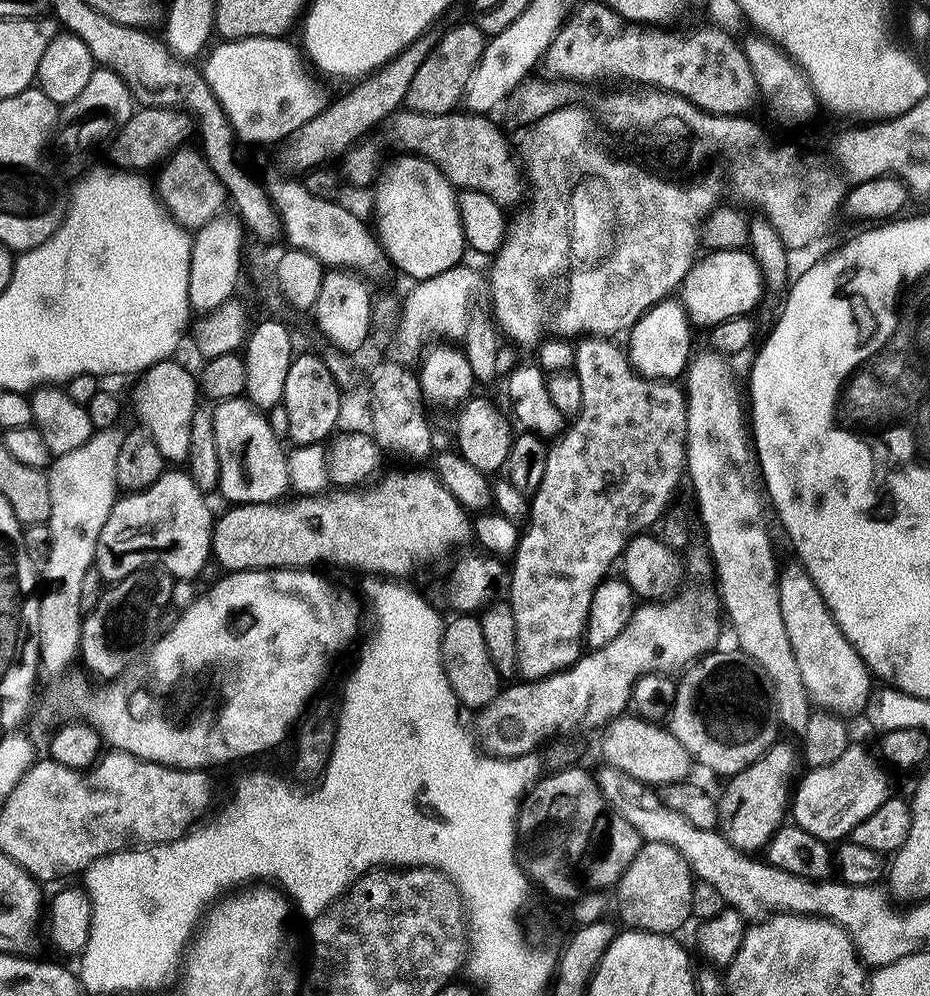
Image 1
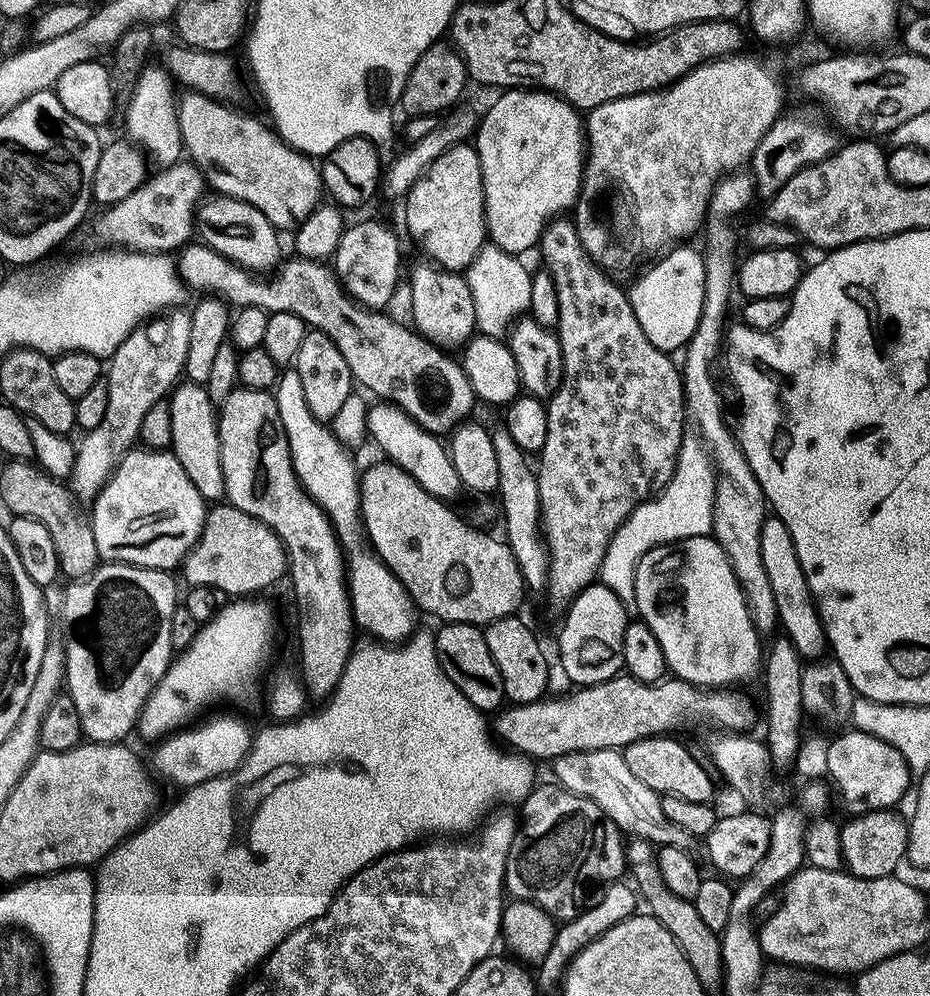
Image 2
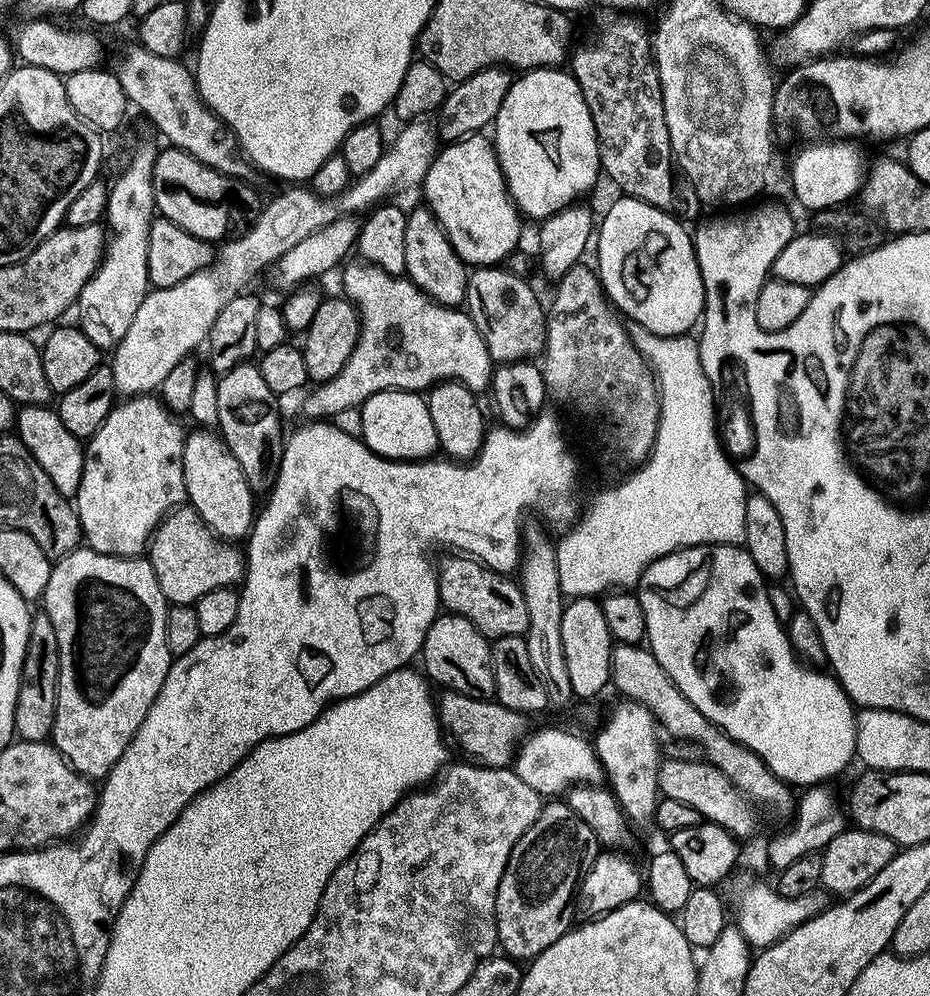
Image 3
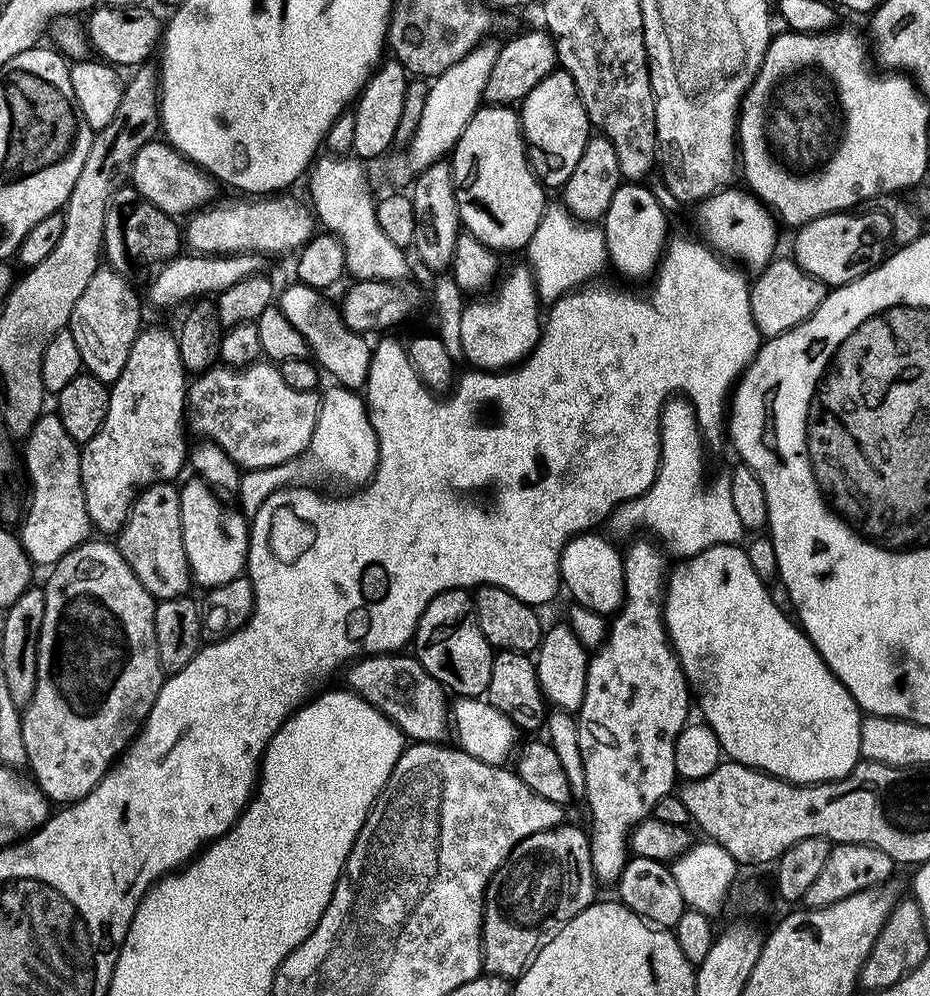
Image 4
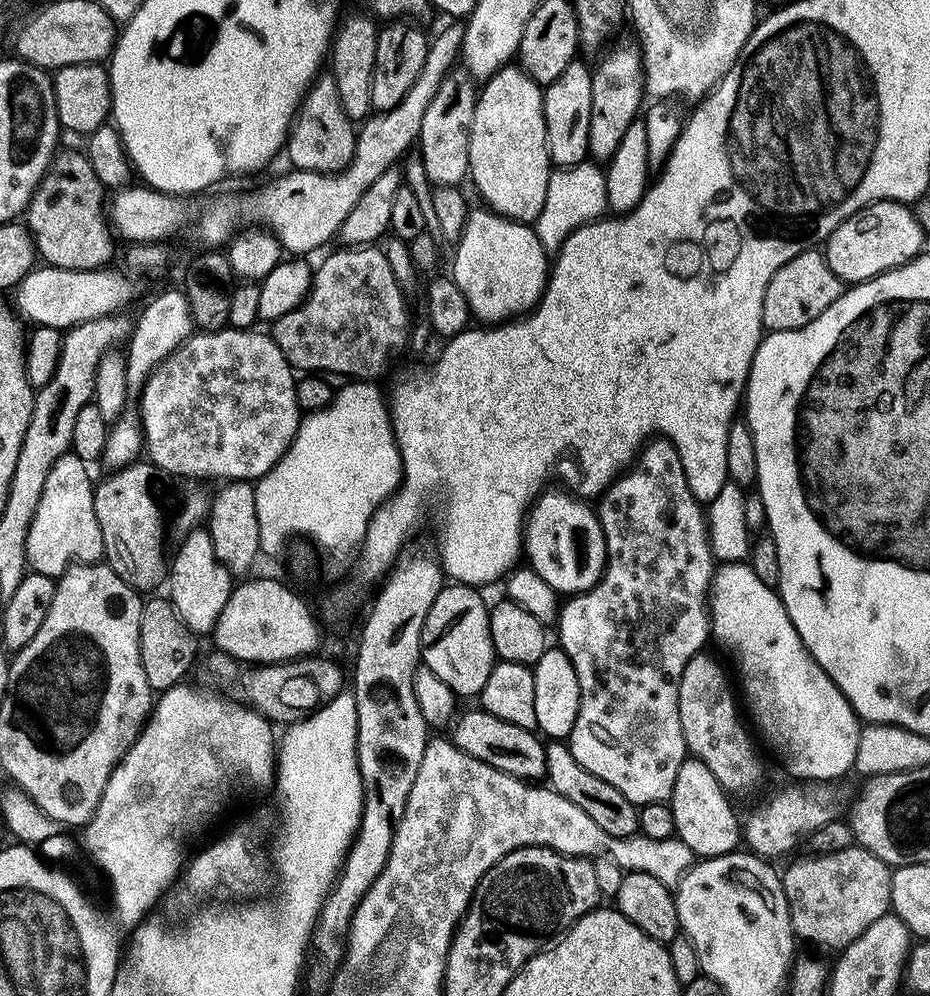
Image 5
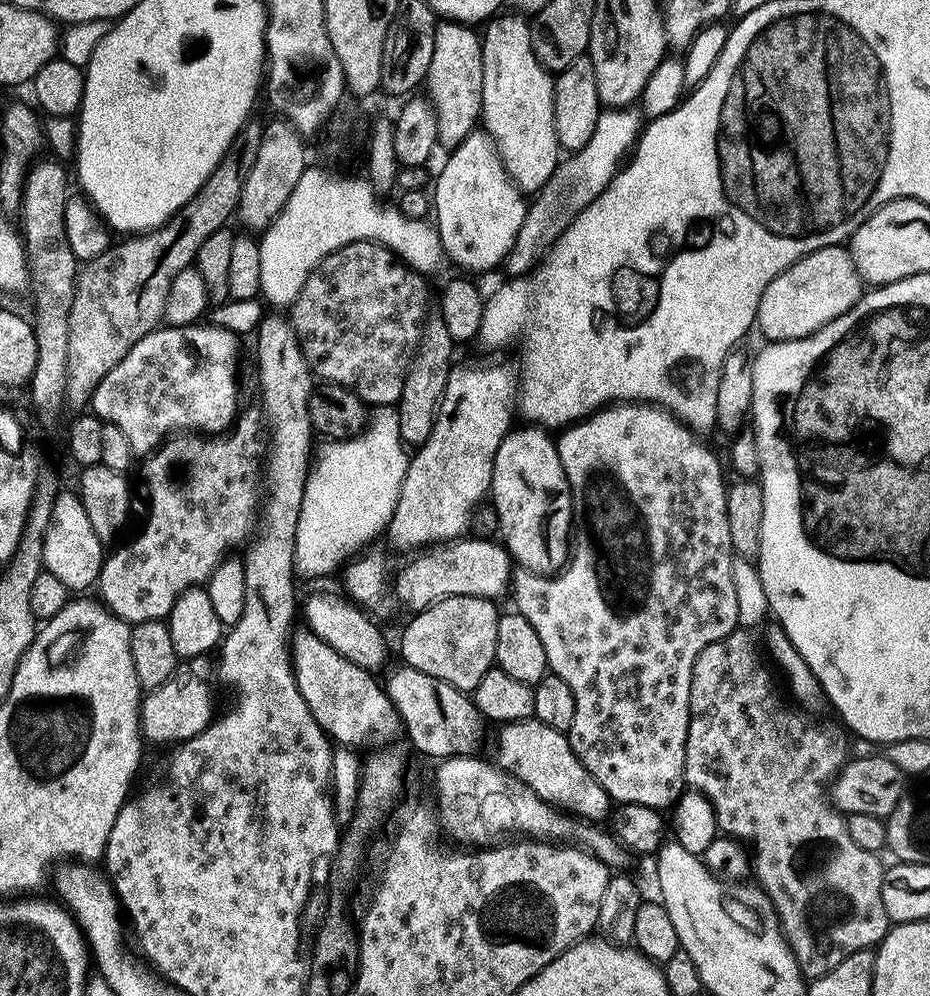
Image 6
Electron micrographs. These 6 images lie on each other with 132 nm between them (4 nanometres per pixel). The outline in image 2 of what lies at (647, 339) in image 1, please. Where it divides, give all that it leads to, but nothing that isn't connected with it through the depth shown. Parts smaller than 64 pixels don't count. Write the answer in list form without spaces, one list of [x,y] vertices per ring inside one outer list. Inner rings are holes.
[[[676,246],[665,251],[636,281],[627,289],[628,300],[632,303],[634,314],[650,342],[658,350],[672,354],[683,349],[688,339],[696,333],[698,318],[702,314],[704,301],[703,283],[706,272],[703,269],[701,253],[692,246]]]

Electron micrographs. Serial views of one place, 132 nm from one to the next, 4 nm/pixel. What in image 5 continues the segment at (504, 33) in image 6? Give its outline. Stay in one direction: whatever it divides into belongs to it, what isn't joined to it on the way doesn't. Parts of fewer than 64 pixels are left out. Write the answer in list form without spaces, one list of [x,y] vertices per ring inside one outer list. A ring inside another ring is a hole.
[[[505,66],[483,81],[476,97],[474,122],[470,126],[470,184],[476,187],[483,203],[498,216],[519,220],[531,225],[542,214],[546,202],[546,186],[554,171],[548,155],[546,122],[544,121],[544,93],[541,85],[528,77],[519,66]]]

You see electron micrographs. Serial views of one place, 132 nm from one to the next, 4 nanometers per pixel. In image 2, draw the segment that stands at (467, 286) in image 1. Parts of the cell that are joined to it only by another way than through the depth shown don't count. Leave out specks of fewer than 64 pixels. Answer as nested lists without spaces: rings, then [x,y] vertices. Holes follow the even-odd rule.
[[[486,242],[480,248],[474,262],[465,269],[464,277],[477,312],[477,329],[484,336],[499,339],[503,337],[513,322],[530,307],[532,275],[515,253],[506,252],[496,244]]]

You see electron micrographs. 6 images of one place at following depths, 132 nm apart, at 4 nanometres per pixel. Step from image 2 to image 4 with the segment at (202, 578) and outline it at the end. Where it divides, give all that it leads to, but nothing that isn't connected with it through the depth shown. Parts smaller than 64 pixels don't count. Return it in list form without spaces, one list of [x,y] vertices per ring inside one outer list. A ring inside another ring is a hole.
[[[172,482],[149,484],[132,503],[132,509],[124,525],[115,537],[122,558],[134,570],[138,582],[146,586],[148,593],[157,601],[183,596],[190,588],[190,573],[186,562],[186,550],[182,546],[180,529],[180,501],[178,488]]]

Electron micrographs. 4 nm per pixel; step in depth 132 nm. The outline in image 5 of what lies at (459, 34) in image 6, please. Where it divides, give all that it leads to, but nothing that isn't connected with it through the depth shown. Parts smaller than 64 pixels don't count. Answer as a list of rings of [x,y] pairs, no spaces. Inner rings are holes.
[[[452,70],[438,86],[422,117],[418,151],[433,186],[460,186],[469,179],[470,126],[474,122],[478,88],[463,70]]]

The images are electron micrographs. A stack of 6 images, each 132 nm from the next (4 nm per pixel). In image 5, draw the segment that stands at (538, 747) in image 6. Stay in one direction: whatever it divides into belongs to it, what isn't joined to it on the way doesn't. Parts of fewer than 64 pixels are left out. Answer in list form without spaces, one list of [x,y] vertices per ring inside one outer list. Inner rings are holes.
[[[549,743],[545,747],[545,752],[546,780],[553,792],[562,794],[562,798],[574,802],[574,806],[582,809],[582,814],[590,814],[590,818],[594,818],[594,823],[606,835],[614,838],[637,835],[640,827],[638,808],[637,805],[630,802],[630,798],[626,798],[626,794],[622,794],[622,790],[614,790],[614,786],[610,786],[610,782],[602,782],[602,778],[590,774],[590,770],[578,766],[567,743]]]

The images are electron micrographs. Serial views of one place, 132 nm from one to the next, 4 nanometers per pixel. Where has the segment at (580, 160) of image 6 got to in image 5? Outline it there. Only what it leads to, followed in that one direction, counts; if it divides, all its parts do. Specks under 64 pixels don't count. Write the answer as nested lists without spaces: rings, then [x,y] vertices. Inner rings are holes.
[[[596,162],[576,164],[573,168],[557,167],[548,179],[546,186],[546,202],[542,206],[542,214],[534,221],[538,238],[544,251],[549,254],[559,252],[560,247],[584,224],[599,220],[609,211],[606,198],[605,169]]]

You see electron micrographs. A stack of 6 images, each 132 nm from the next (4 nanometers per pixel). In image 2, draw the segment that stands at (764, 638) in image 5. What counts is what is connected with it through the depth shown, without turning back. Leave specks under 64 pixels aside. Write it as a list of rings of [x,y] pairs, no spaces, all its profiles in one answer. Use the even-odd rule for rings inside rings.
[[[711,535],[691,536],[674,544],[660,544],[650,549],[636,567],[634,608],[640,611],[637,612],[639,619],[654,630],[654,638],[658,638],[658,646],[662,646],[662,654],[668,663],[668,672],[675,679],[711,690],[743,685],[740,684],[743,680],[761,671],[761,637],[752,623],[734,570],[722,546]]]

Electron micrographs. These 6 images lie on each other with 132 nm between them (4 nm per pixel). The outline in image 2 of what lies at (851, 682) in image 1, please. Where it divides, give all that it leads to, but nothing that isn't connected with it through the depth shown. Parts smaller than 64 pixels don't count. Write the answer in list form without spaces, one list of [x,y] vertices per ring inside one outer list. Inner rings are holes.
[[[775,514],[769,515],[762,526],[760,541],[762,566],[766,566],[766,578],[770,578],[770,590],[774,590],[776,619],[782,625],[783,633],[792,639],[801,657],[823,657],[829,647],[828,638],[824,634],[824,623],[820,621],[816,604],[812,600],[812,591],[806,582],[802,562],[798,562],[798,550],[794,550],[794,538],[790,538],[786,522],[779,520]]]

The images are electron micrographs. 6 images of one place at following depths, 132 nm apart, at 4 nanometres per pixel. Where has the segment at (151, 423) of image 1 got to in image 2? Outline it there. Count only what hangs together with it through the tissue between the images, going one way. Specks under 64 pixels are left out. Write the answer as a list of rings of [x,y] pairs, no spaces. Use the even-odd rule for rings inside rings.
[[[180,382],[172,389],[167,406],[170,410],[170,430],[172,431],[170,451],[176,455],[178,462],[182,462],[182,470],[186,470],[190,482],[194,482],[194,486],[198,486],[198,494],[202,494],[205,501],[219,501],[224,496],[222,458],[220,457],[220,426],[218,423],[218,410],[212,404],[210,394],[203,384]]]

